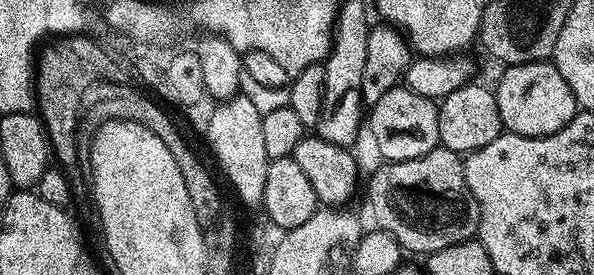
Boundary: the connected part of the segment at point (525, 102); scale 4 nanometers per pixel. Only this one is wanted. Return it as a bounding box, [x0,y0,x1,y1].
[494,62,578,139]

